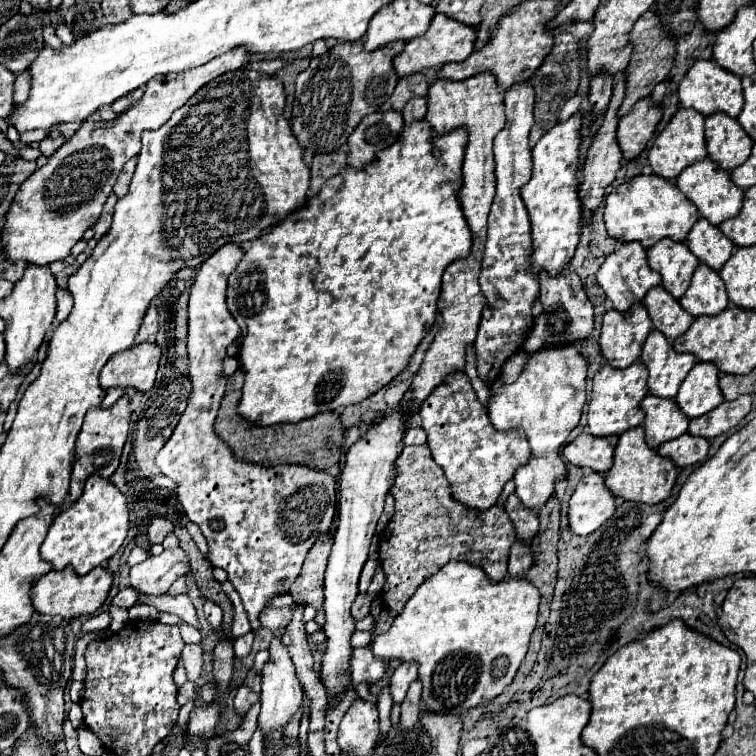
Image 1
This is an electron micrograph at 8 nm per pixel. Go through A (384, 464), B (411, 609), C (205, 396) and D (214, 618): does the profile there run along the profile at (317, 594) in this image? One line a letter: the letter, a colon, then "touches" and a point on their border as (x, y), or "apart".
A: touches (324, 574)
B: apart
C: touches (303, 563)
D: apart

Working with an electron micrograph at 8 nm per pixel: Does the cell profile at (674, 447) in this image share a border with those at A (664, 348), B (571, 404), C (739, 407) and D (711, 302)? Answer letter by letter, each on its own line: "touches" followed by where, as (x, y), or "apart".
A: apart
B: apart
C: touches (698, 436)
D: apart

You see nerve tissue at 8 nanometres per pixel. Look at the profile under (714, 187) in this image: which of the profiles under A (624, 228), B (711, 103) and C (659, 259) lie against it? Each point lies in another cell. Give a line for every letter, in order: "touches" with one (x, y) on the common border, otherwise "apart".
A: touches (687, 198)
B: apart
C: apart

